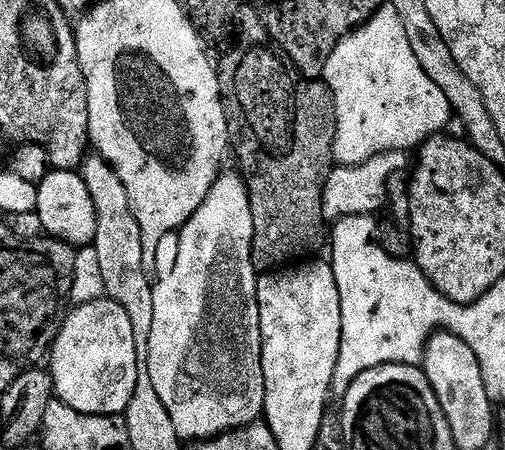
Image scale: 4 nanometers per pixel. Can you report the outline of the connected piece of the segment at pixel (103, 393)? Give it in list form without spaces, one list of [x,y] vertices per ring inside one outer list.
[[[102,298],[95,301],[89,301],[87,304],[81,304],[72,307],[70,311],[63,317],[63,325],[59,331],[59,337],[55,339],[49,353],[49,371],[53,382],[55,383],[55,396],[60,400],[64,400],[66,404],[73,406],[78,412],[93,414],[94,416],[115,416],[116,414],[126,413],[129,402],[133,398],[133,390],[137,390],[137,378],[141,367],[141,353],[137,350],[137,342],[133,334],[133,322],[125,306],[119,304],[119,301],[114,298]]]

